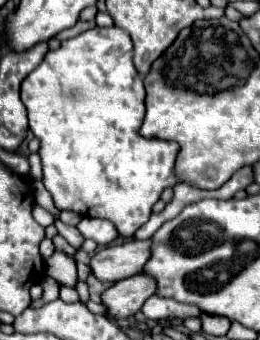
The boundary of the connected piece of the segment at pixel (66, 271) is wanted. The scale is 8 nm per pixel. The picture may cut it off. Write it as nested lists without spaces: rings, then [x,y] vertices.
[[[54,252],[46,260],[46,274],[52,276],[60,286],[70,286],[76,288],[78,284],[78,274],[76,274],[76,262],[68,258],[62,252]]]

